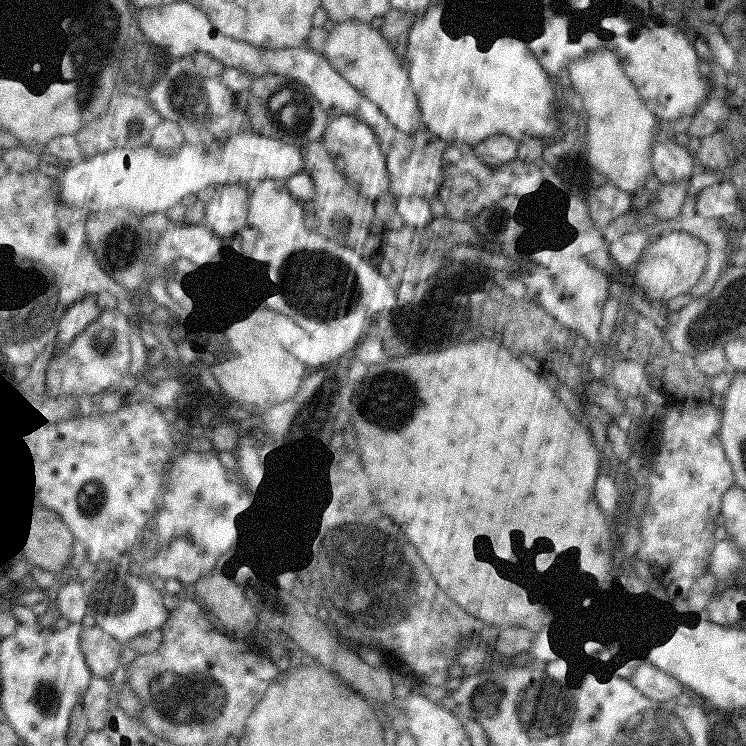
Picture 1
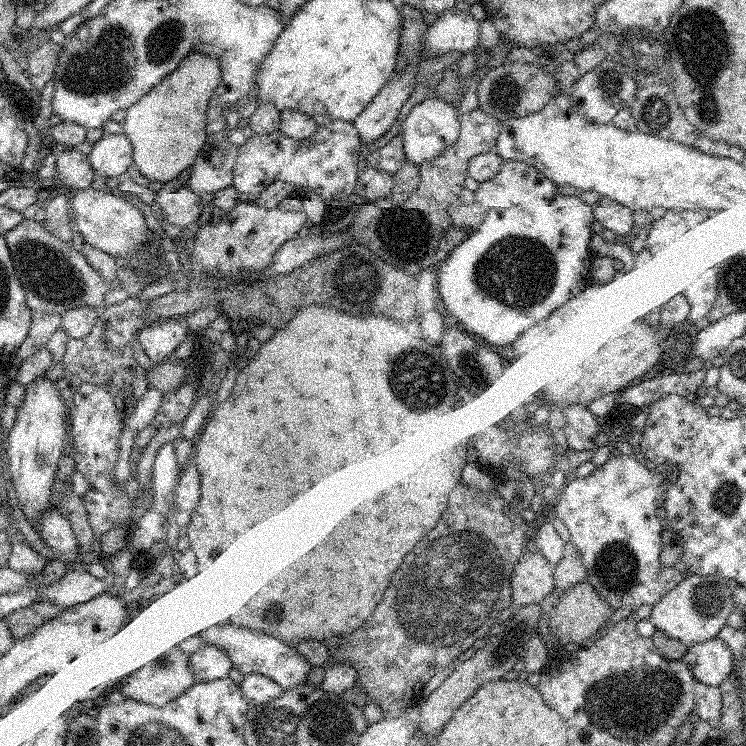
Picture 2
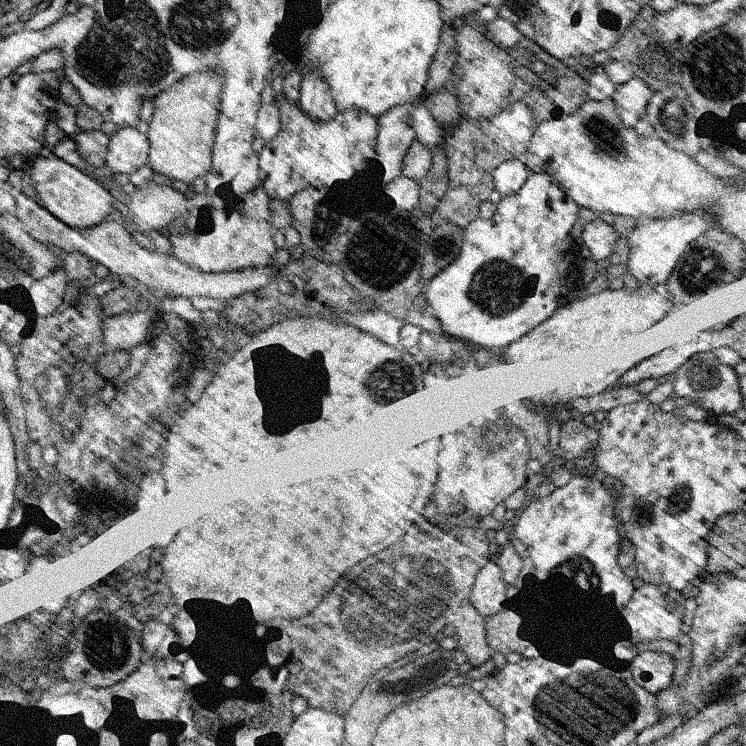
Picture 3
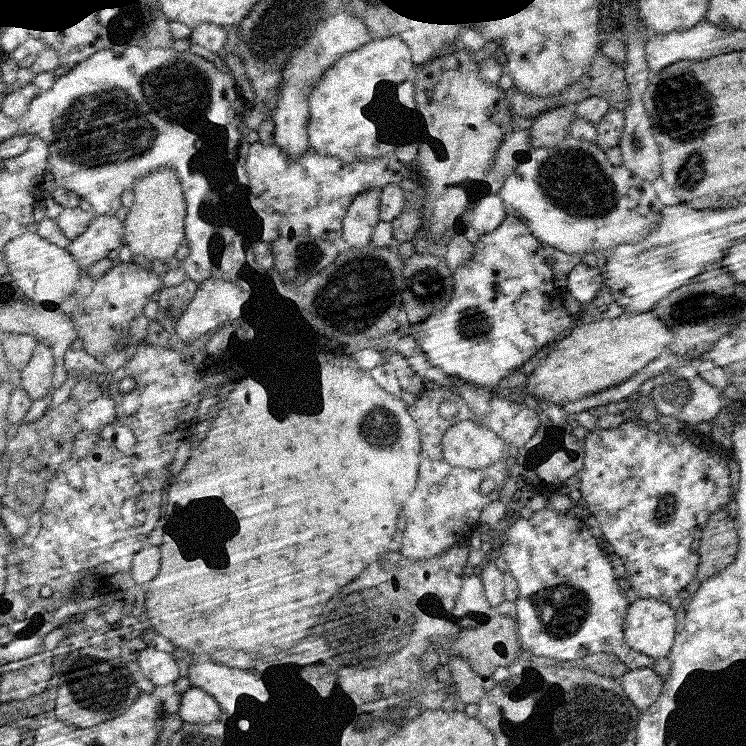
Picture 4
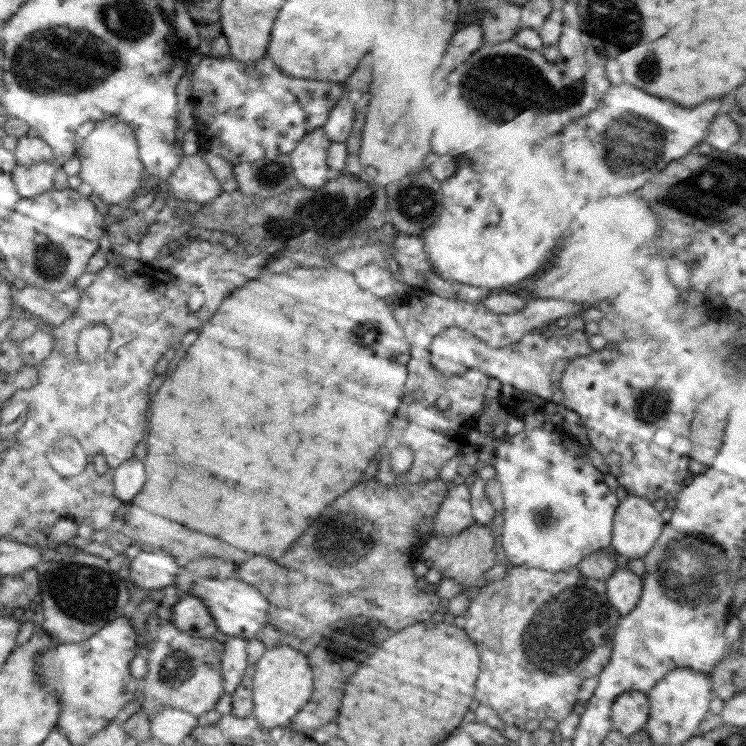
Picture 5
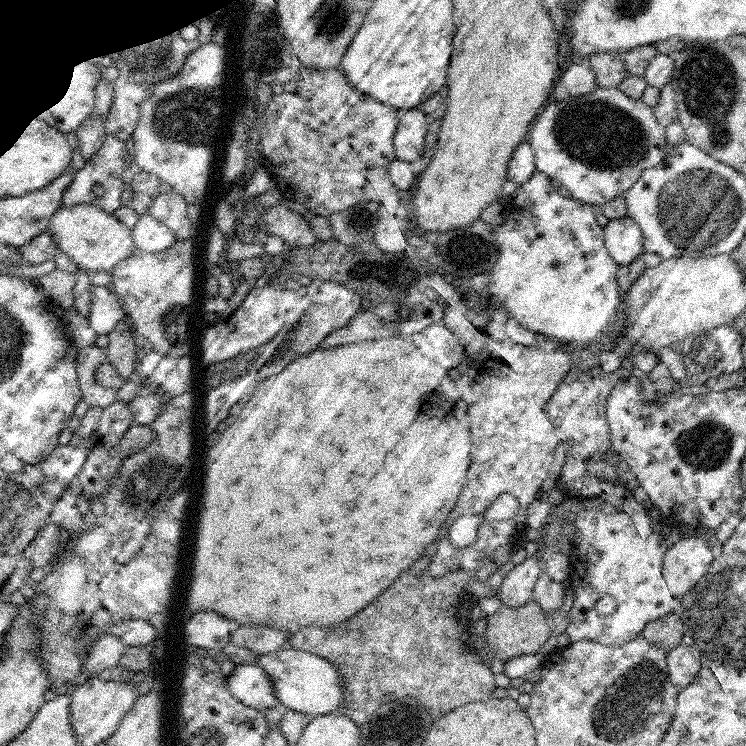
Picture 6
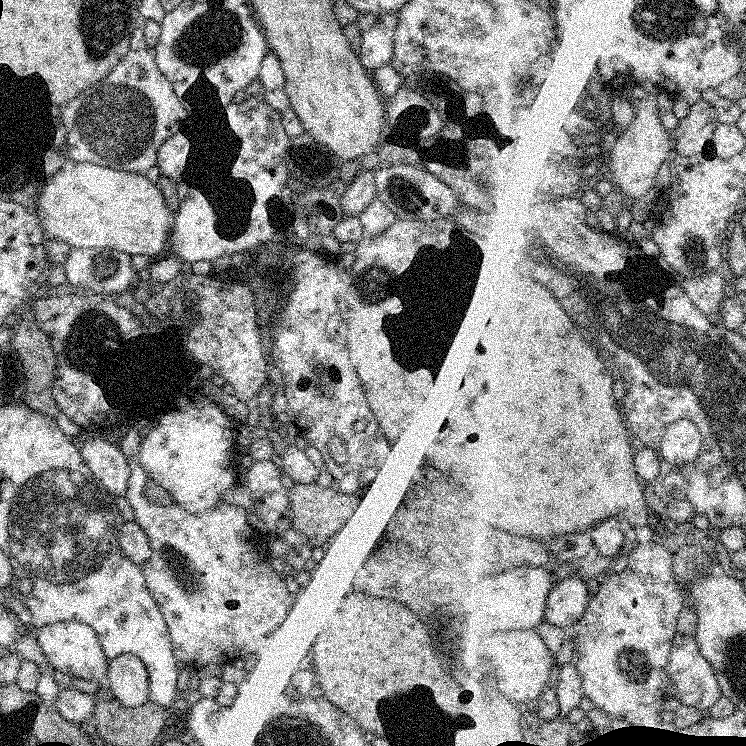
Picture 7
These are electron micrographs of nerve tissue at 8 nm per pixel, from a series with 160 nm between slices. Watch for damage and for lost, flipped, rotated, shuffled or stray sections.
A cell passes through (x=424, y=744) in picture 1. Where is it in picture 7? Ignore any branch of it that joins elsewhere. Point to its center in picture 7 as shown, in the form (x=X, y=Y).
(x=521, y=662)

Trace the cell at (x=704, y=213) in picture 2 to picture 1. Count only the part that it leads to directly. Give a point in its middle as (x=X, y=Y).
(x=194, y=243)

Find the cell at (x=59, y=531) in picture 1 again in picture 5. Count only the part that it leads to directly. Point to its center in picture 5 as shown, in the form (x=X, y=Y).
(x=706, y=441)

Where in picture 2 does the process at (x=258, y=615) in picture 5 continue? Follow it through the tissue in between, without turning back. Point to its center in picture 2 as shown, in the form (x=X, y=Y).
(x=252, y=652)

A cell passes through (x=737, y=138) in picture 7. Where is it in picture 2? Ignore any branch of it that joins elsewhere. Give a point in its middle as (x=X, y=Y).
(x=113, y=155)

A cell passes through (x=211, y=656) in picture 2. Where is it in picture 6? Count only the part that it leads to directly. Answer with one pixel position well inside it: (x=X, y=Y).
(x=207, y=630)

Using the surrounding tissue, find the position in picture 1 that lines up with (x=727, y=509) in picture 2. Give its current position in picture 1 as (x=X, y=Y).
(x=89, y=499)

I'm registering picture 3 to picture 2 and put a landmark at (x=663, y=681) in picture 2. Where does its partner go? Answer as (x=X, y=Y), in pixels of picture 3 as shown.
(x=609, y=691)

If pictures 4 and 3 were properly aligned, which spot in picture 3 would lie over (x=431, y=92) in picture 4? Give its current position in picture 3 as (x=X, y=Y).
(x=458, y=37)

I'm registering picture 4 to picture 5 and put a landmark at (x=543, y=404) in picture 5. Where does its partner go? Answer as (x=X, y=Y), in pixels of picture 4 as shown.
(x=559, y=496)

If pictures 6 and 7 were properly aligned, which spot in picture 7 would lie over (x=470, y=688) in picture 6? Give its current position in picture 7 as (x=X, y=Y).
(x=375, y=581)

